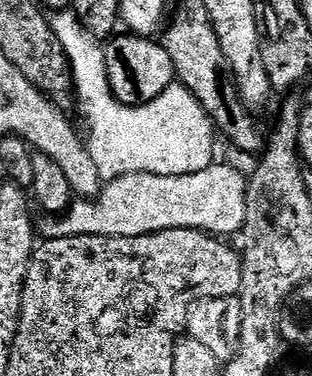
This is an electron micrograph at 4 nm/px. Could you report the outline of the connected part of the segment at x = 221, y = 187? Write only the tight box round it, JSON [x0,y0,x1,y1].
[37,162,248,240]

